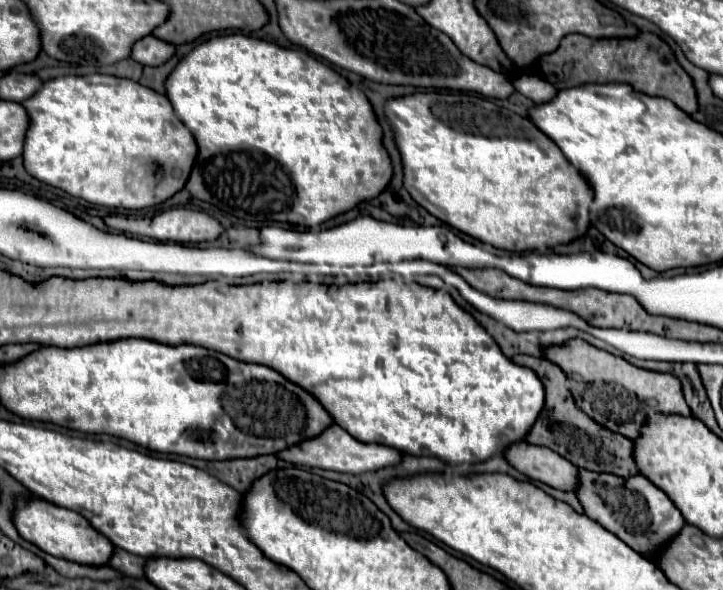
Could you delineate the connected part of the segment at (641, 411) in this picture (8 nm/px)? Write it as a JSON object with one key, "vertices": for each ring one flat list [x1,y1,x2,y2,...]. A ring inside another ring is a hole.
{"vertices":[[571,338,561,346,545,348,543,358,557,364,573,380,571,382,573,400,589,418,595,418,597,424,629,440,635,440,641,434,641,426,651,414,667,412,691,416,691,410,683,402,679,380,675,376,637,368,627,360,613,356,605,350,599,350,581,338]]}

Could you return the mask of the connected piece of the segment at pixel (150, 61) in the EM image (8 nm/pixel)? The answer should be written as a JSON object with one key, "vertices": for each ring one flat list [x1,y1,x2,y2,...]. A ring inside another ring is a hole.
{"vertices":[[145,36,139,42,135,42,131,58,145,64,145,66,161,66,165,64,173,54,177,52,177,48,165,40,159,40,155,36],[163,52,163,58,161,58]]}

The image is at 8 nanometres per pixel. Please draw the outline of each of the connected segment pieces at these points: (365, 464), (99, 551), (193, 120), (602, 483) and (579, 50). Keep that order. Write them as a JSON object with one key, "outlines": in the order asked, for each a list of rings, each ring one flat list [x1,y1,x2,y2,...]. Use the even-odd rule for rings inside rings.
{"outlines":[[[331,424,327,430,323,430,323,434,315,436,307,442,299,442,295,446,289,446,287,450,283,450,275,456,285,460,285,462,291,462,291,464,323,468,323,470,335,470,335,472,347,472,347,474,361,474,361,472,367,472,367,470,379,470,383,466,397,464,399,458,401,458,401,454,397,450,391,450,387,446,365,444,365,442,355,440,349,432,345,432,337,424]],[[19,500,17,502,17,510,13,514,13,522,19,530,19,534,33,542,35,546,39,546,43,552,63,558,63,560,71,560,77,564,87,564,87,566,105,566,111,556,115,546,111,544,109,538,105,538,101,532,97,532,87,518,83,518,81,514,75,514,69,508,61,508,55,506,47,500,33,500,33,502,25,502]],[[243,34,217,36,217,38,197,46,189,56,185,56,181,60,179,66,167,78,165,88,167,88,167,96,169,96,175,112,179,114,183,124,193,132,193,136,199,144,197,162,191,170,187,190,195,198,215,204,215,206,219,206,219,210,233,214,241,220,247,220,247,222,287,222,287,224,303,226,303,228,319,226,319,224,327,222,329,218,349,212,351,208,355,208,363,200,377,198,393,178,393,164,391,164,391,158,383,146,383,130,377,122,377,116,375,116,373,106,367,100,367,96,357,86,353,86,347,78,343,78,333,68,325,66,323,62,319,62,317,58,313,58,305,50,281,48,277,44,249,38]],[[579,468,575,496,591,520,613,532,627,546,647,558,661,550,661,546,669,542,685,524,681,512,667,498,667,494,639,474,631,478,619,478,615,474,599,474]],[[651,32,641,34,639,38,603,38,603,40,571,34,563,38,555,54,543,56,539,64,541,64,541,74,557,90,583,86,583,84,619,82,619,84,629,84,633,90,639,90,649,96,663,96,675,102,687,114,695,114,699,110,697,92,691,76,681,68,671,46,663,38],[561,58,563,58,563,74,561,74]]]}

